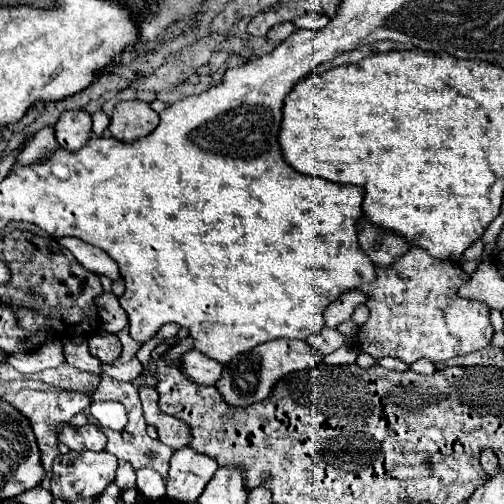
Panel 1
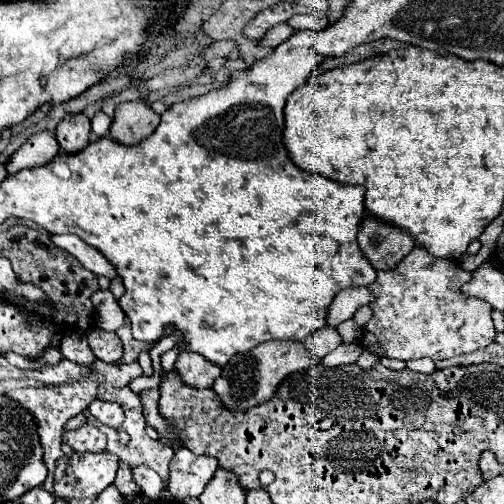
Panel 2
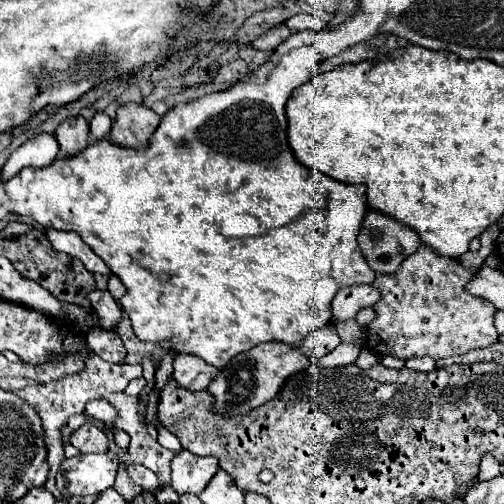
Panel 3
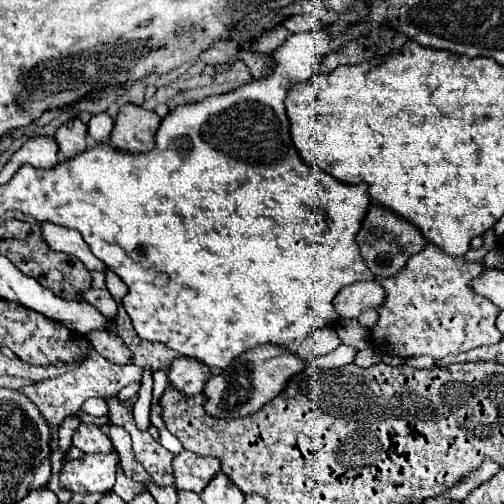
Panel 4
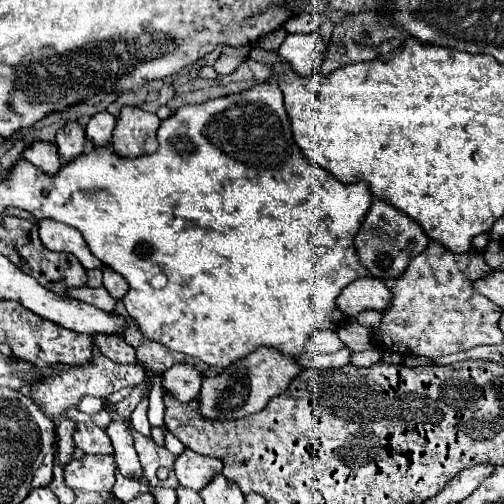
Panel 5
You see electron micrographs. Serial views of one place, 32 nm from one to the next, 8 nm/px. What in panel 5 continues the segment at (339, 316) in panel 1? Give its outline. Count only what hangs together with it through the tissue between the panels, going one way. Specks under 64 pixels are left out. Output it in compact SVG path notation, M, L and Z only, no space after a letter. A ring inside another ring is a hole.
M364 276L348 284L340 298L338 308L346 316L358 316L362 310L386 310L392 302L392 290L374 276Z

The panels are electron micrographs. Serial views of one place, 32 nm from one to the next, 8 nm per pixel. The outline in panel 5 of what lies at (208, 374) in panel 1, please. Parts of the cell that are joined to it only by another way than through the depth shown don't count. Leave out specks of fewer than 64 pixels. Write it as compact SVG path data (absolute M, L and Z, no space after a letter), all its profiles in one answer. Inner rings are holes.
M174 364L162 374L162 388L182 404L192 402L200 392L202 374L190 364Z

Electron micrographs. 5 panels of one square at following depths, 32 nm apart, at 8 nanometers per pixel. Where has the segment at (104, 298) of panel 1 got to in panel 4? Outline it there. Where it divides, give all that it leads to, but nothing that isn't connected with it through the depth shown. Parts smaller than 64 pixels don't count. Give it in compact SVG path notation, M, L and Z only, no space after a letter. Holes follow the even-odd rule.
M90 288L90 290L84 290L80 292L82 300L86 300L88 304L96 306L100 312L104 312L104 316L112 316L112 320L116 318L116 300L110 296L110 292L106 288L102 290L96 290L96 288Z

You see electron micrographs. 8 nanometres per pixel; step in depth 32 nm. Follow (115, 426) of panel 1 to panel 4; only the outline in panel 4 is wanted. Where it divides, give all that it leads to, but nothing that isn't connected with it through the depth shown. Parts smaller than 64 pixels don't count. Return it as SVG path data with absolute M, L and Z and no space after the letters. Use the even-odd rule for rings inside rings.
M88 398L88 400L82 404L82 412L92 414L92 416L104 416L104 414L108 414L106 400L102 400L102 398Z

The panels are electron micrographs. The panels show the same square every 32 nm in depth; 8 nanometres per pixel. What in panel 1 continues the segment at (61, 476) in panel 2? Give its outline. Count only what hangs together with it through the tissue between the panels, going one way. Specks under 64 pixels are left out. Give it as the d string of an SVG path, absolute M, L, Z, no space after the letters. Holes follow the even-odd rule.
M70 452L62 454L54 460L54 470L52 470L52 494L54 498L74 502L74 500L84 500L84 498L96 498L104 488L114 482L114 474L118 468L118 458L108 452Z

